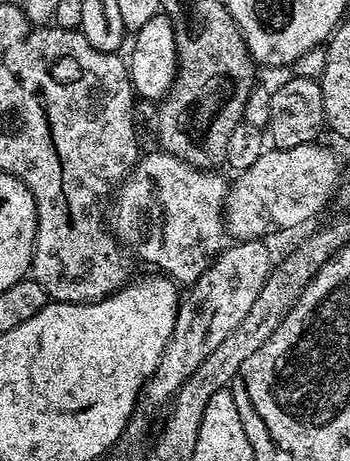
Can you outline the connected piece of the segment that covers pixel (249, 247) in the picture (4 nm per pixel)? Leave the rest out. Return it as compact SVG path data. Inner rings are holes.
M262 238L232 242L232 247L220 250L207 271L201 273L197 282L190 284L188 291L191 292L182 296L177 321L161 353L161 361L157 361L157 369L139 391L139 400L123 430L124 444L139 443L150 433L155 414L174 400L181 385L197 373L197 365L201 365L201 361L205 361L205 357L209 357L209 353L213 353L213 349L217 349L217 345L245 321L245 313L249 313L253 301L257 301L257 293L261 293L261 285L265 285L271 275L273 258L264 243Z

